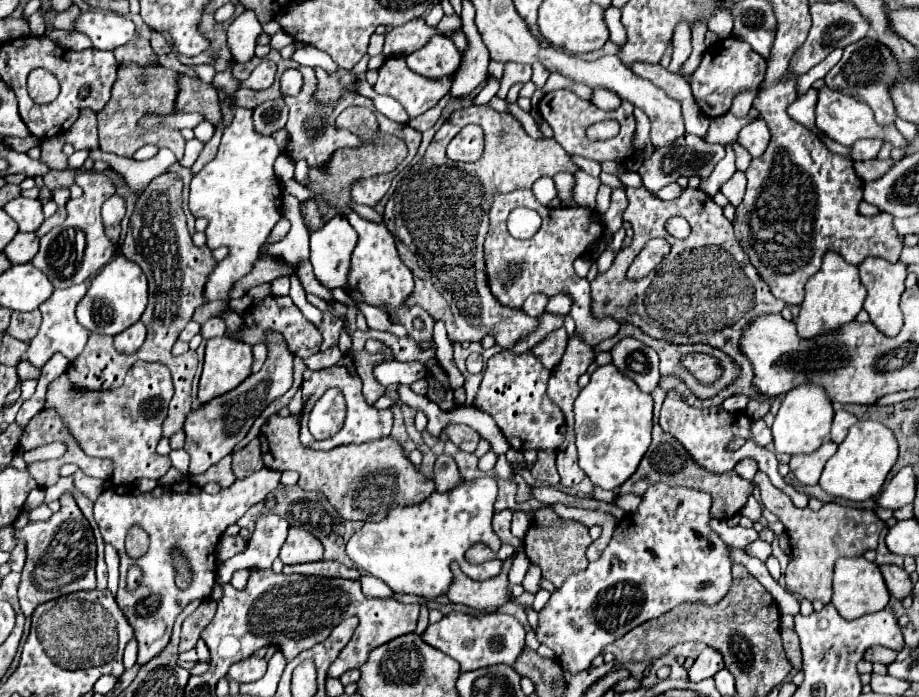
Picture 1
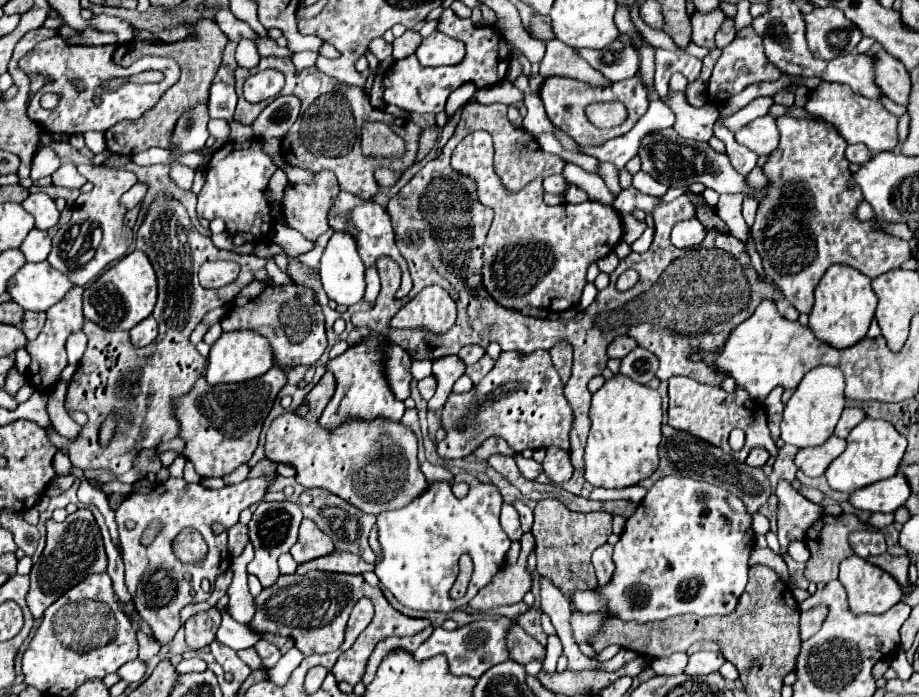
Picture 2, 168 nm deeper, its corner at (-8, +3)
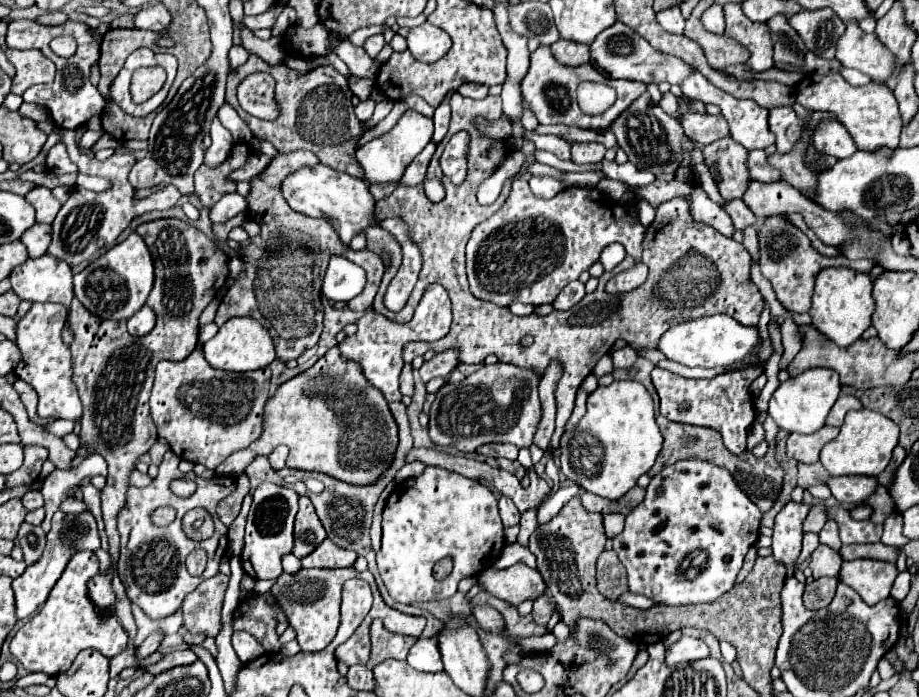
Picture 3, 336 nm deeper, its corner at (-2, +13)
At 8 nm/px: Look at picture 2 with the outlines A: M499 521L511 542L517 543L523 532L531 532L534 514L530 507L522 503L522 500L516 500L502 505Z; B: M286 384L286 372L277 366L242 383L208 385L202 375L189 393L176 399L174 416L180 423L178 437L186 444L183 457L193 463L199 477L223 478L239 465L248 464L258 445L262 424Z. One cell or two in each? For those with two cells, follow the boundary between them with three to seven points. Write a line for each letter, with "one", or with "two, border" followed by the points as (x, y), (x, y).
A: two, border (512, 503), (518, 517), (523, 531)
B: one

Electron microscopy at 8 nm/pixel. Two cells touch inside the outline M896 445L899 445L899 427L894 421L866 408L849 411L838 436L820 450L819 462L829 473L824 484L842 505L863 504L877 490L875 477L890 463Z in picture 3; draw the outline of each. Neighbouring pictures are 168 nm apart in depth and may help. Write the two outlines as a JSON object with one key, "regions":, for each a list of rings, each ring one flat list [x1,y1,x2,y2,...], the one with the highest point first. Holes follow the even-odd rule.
{"regions":[[[857,409,846,413,838,436,820,450,819,462,829,476,862,475,875,478,890,463,896,445,899,445,899,427,894,421,870,409]],[[862,475,828,476,824,484,830,488,832,496,844,506,863,504,879,486,874,477]]]}

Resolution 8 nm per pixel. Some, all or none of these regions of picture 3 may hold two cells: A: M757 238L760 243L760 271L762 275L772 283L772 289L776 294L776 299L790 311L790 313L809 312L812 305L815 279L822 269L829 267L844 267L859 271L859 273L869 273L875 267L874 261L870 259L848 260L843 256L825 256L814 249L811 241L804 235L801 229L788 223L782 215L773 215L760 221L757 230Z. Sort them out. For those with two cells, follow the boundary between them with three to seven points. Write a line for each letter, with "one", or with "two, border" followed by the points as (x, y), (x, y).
A: one

